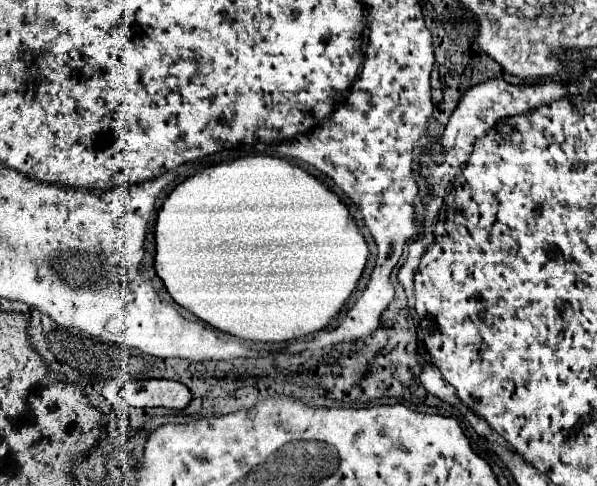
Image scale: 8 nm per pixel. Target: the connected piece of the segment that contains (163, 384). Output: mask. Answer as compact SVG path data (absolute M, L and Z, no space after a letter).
M144 379L144 387L128 383L122 387L122 397L134 407L170 407L184 409L192 395L190 389L170 379Z

